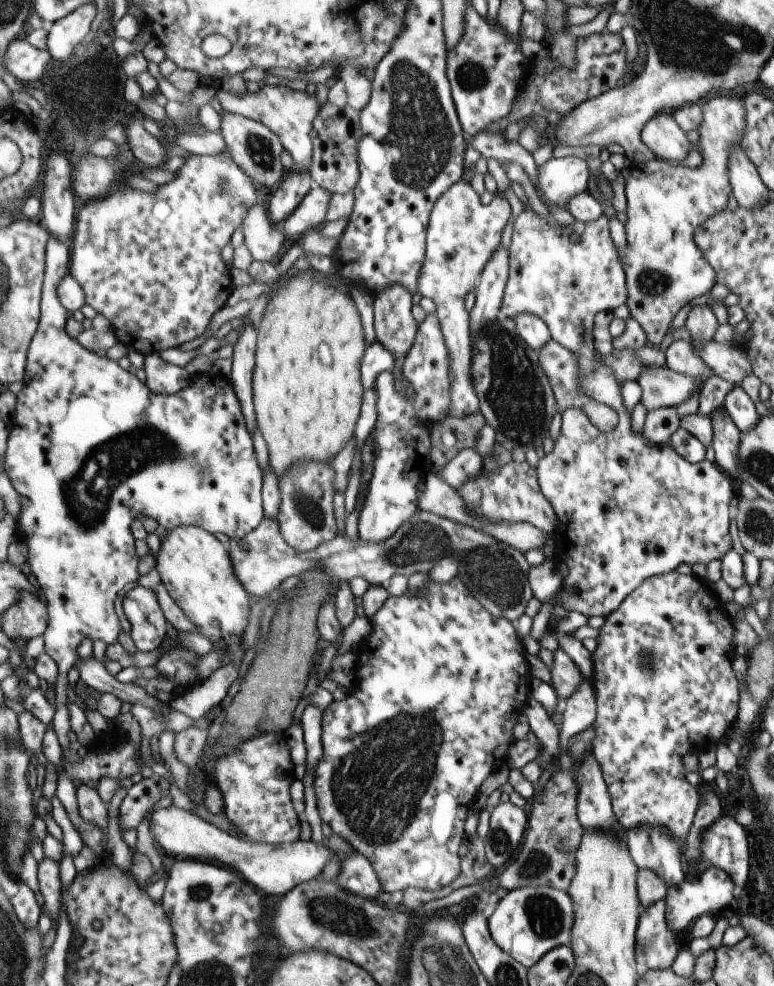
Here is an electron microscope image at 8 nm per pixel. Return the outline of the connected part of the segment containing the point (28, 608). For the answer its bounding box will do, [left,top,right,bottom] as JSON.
[1,593,50,642]

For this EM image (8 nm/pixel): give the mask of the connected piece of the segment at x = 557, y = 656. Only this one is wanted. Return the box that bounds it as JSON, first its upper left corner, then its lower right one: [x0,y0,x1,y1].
[549,647,590,704]

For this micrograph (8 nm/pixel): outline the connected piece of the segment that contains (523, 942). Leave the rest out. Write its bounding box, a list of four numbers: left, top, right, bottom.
[488,885,575,968]

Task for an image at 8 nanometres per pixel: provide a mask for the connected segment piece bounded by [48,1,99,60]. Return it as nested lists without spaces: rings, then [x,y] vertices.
[[[95,1],[81,5],[76,11],[57,21],[49,30],[48,51],[52,58],[67,60],[75,46],[89,34],[99,10]]]

